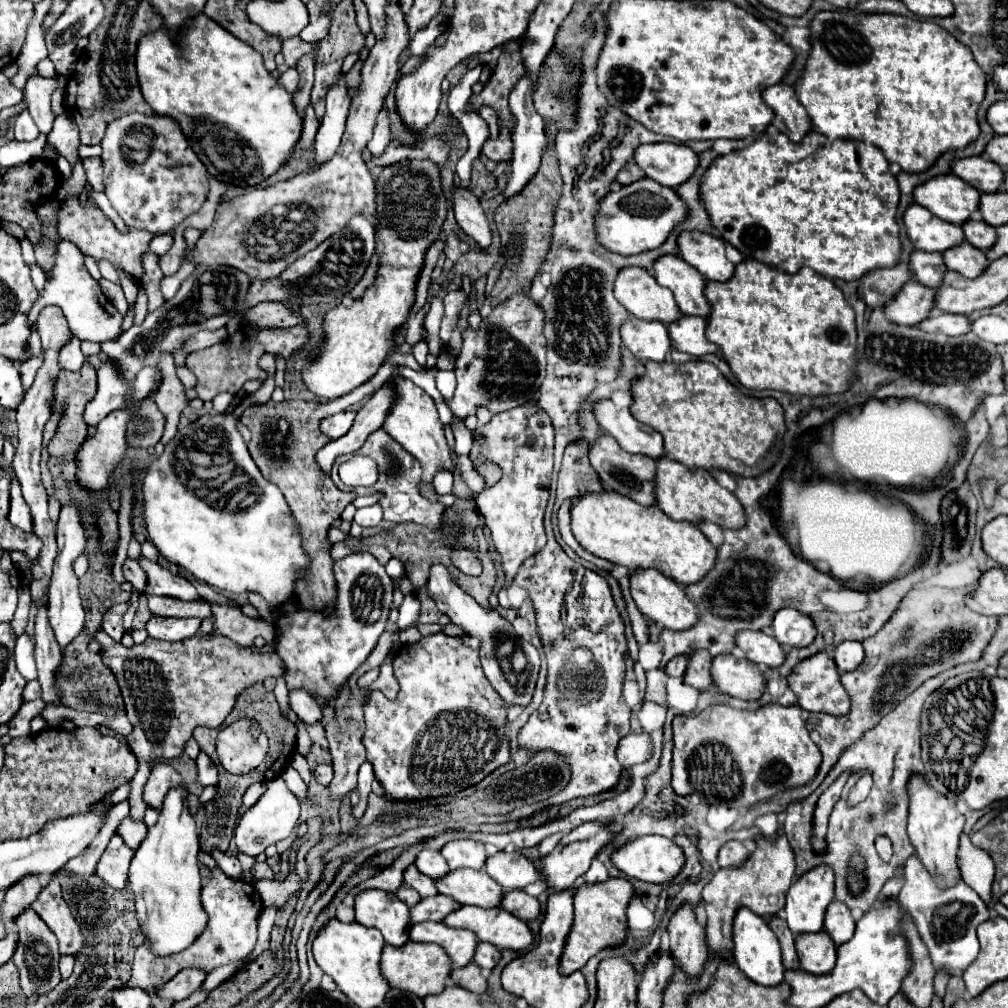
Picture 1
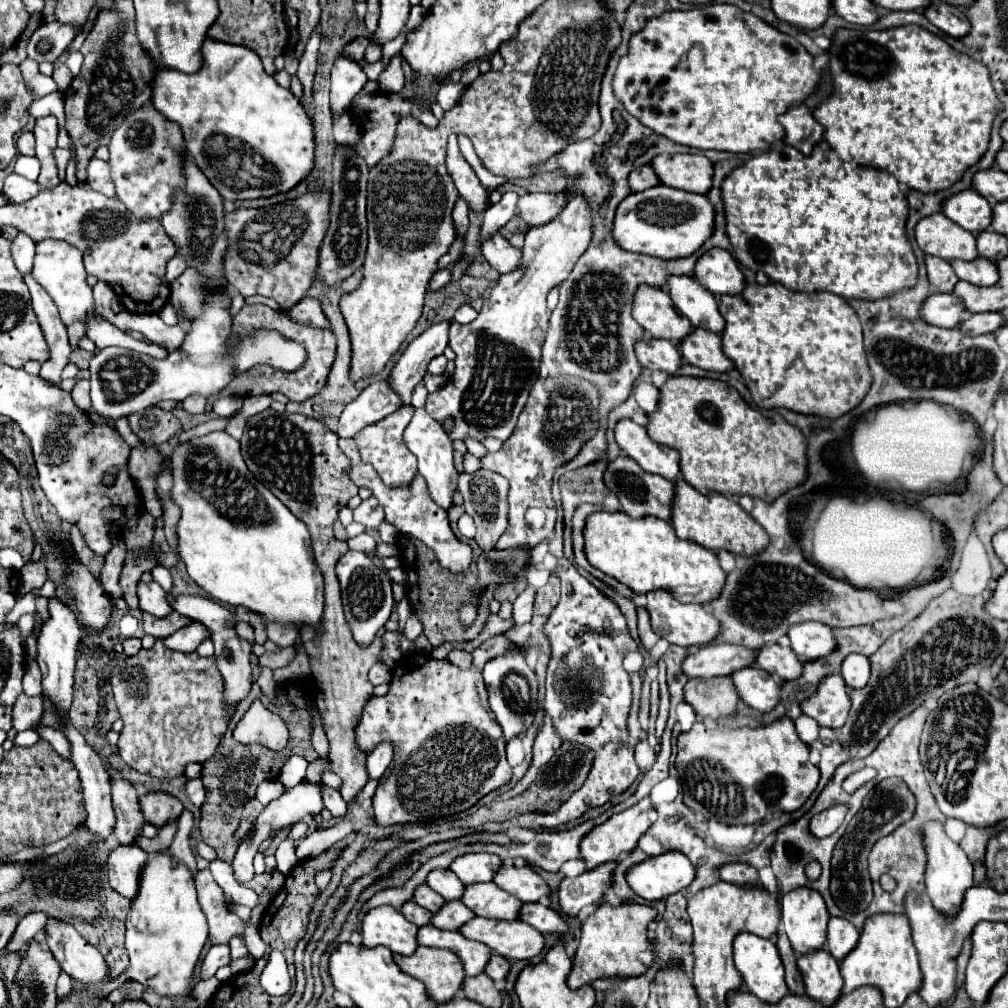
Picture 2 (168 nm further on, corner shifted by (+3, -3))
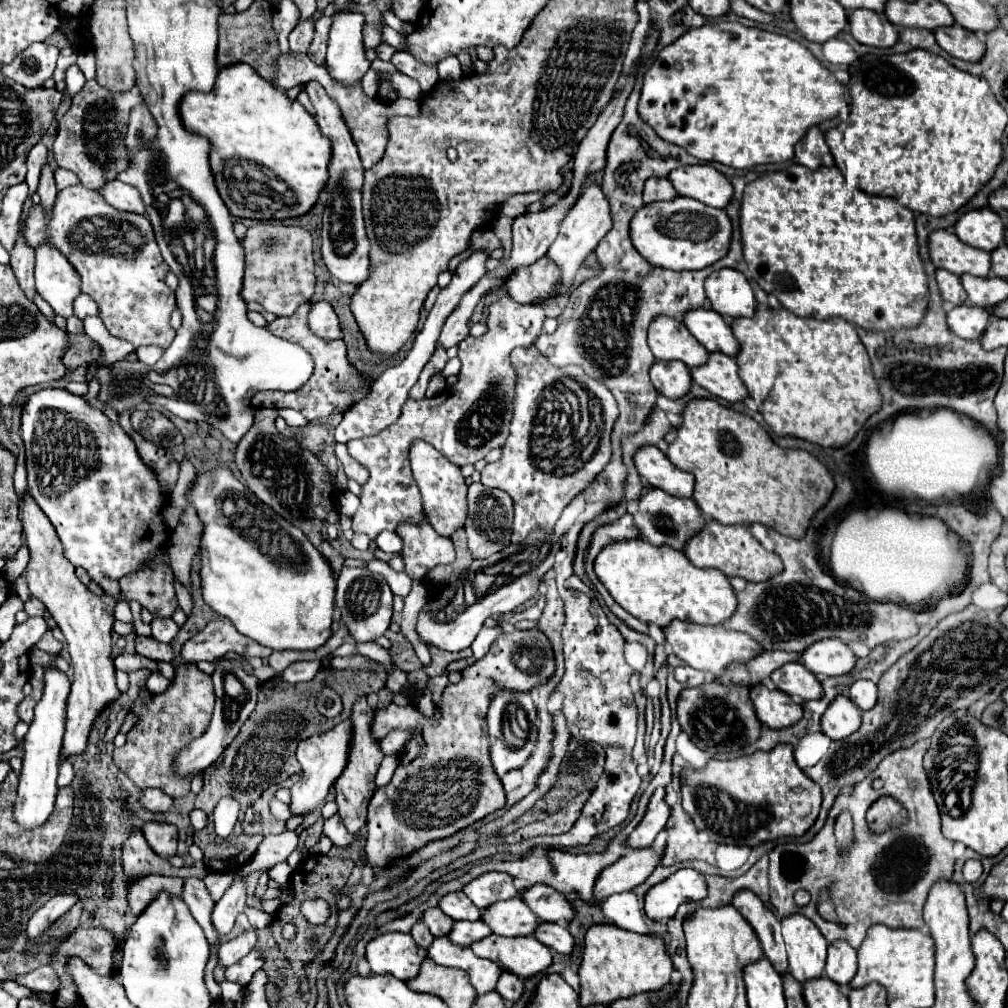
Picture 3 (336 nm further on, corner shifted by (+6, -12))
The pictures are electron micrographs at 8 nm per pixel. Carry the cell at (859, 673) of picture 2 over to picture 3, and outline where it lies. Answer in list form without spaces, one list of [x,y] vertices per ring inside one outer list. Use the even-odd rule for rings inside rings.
[[[858,680],[852,688],[850,688],[850,698],[852,702],[860,708],[860,710],[872,710],[878,702],[876,696],[876,684],[870,684],[868,680]]]

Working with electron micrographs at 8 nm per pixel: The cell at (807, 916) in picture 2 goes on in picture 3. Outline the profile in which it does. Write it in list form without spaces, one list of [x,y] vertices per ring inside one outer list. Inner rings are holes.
[[[794,914],[782,920],[782,936],[788,950],[792,978],[800,984],[820,978],[824,974],[828,944],[822,940],[818,928],[814,928],[814,922],[806,920],[806,916]]]

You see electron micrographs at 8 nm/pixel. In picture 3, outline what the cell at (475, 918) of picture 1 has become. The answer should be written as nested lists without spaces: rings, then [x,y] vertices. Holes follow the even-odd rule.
[[[490,934],[486,940],[478,940],[470,948],[476,956],[492,960],[502,970],[514,972],[520,978],[542,974],[552,964],[552,950],[538,942],[534,936],[504,938]]]

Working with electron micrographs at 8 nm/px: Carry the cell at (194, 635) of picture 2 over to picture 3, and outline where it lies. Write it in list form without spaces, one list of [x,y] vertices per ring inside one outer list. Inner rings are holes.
[[[214,620],[184,644],[182,658],[190,664],[196,664],[200,660],[214,662],[230,652],[244,658],[248,656],[268,658],[272,654],[270,648],[262,648],[254,644],[254,640],[246,640],[246,636],[242,636],[230,624],[230,620]]]

